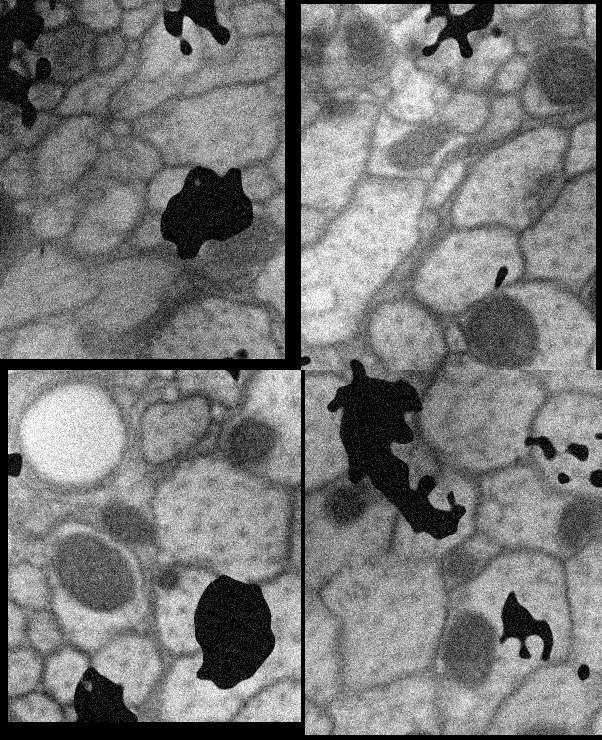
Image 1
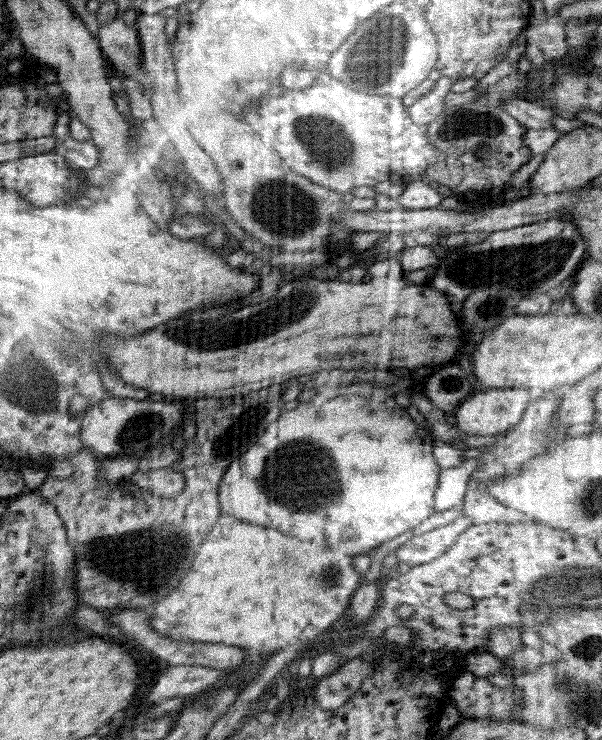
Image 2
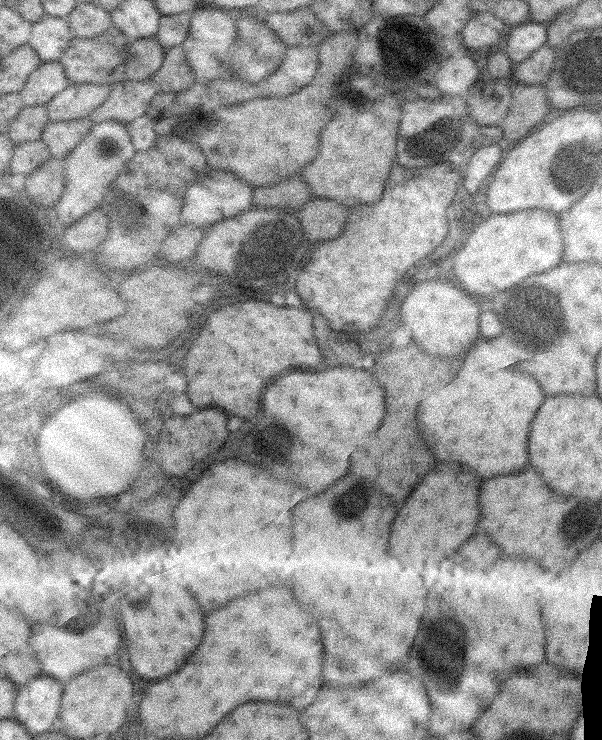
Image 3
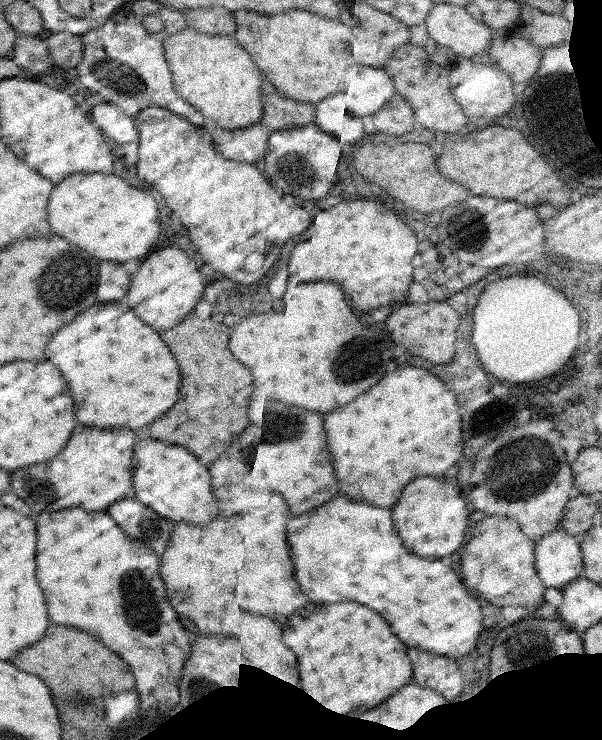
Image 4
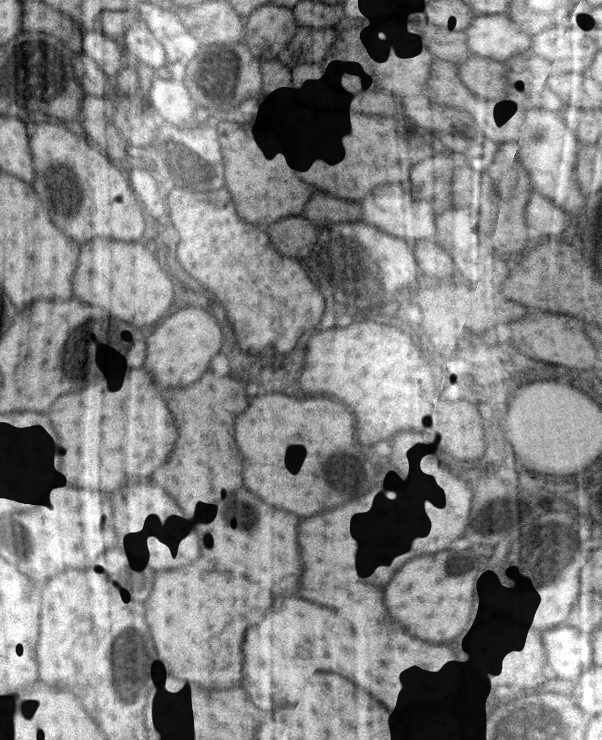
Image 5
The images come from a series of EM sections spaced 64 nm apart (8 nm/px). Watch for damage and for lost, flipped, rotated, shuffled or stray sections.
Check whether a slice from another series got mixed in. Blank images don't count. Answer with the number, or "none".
2

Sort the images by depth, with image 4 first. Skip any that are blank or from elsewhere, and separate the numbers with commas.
4, 1, 5, 3

